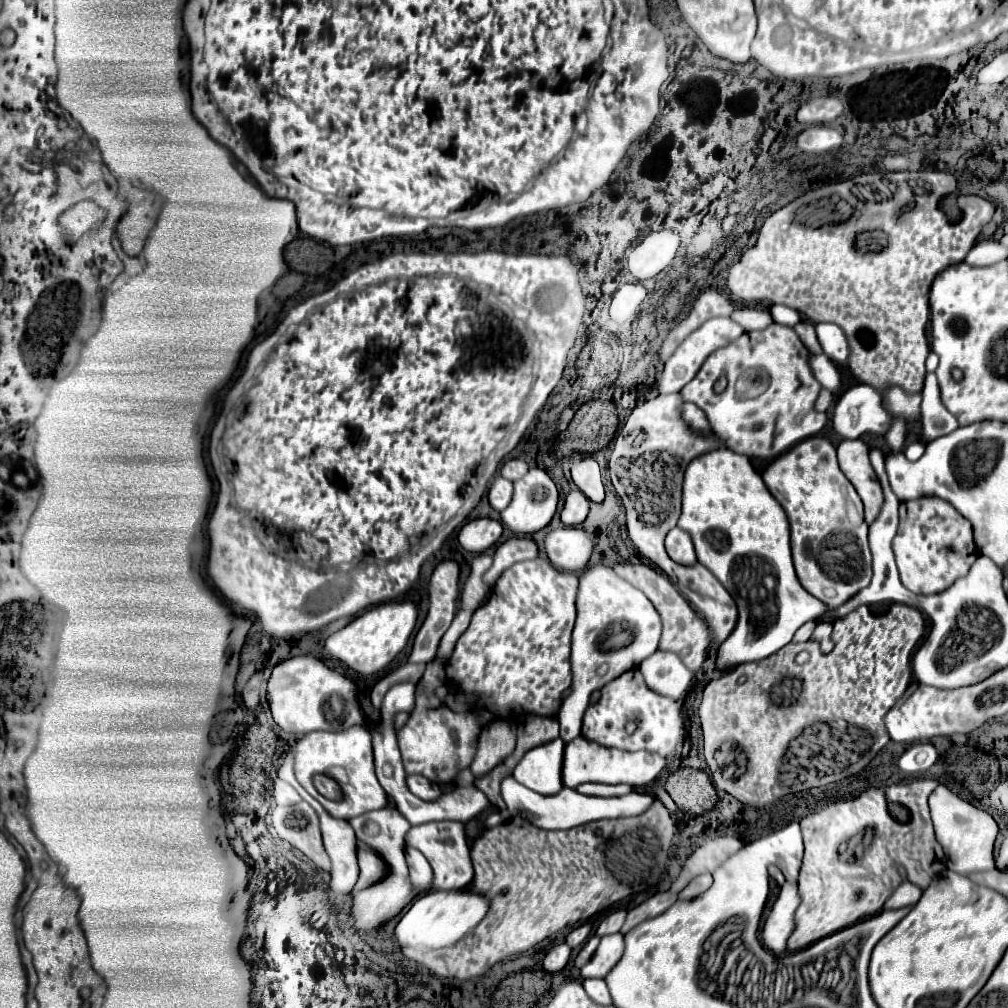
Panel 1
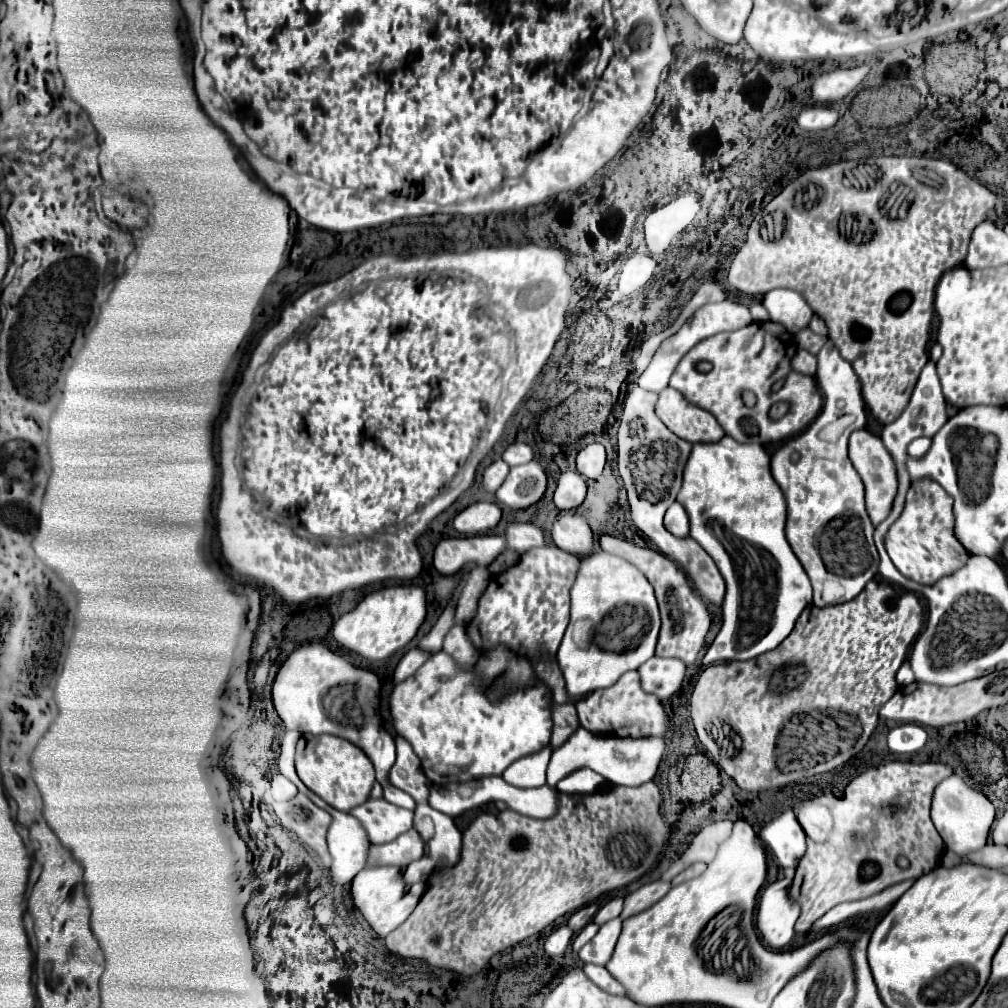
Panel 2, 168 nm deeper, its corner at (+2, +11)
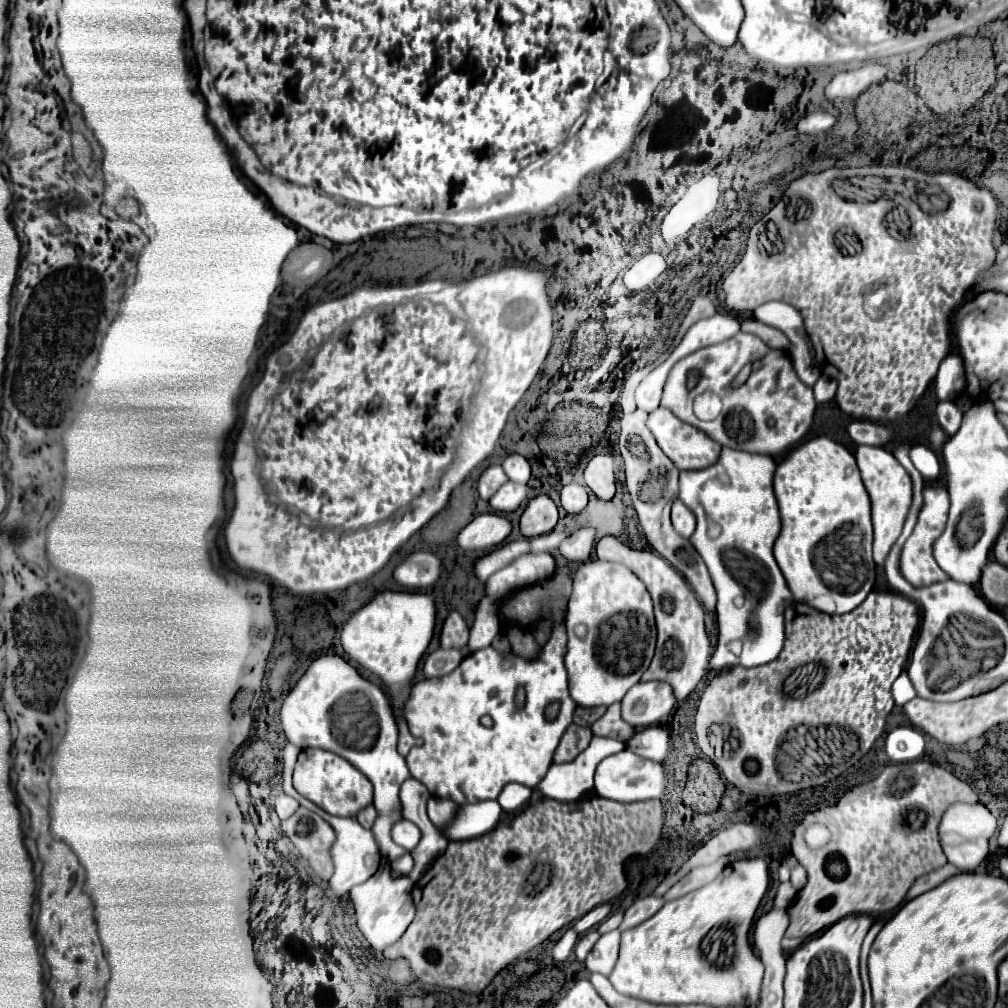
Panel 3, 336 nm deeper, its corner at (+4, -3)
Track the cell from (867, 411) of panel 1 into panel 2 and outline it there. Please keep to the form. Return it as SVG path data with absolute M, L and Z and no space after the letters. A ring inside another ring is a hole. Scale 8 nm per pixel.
M827 341L819 353L817 363L817 385L825 395L825 409L821 415L797 437L789 439L777 453L771 457L771 473L781 491L785 491L787 499L787 527L785 535L787 541L801 561L805 573L813 585L813 605L815 607L829 607L837 603L851 601L861 593L861 589L875 577L879 555L873 543L873 525L865 511L863 501L863 483L857 471L853 469L847 457L847 439L855 429L865 427L865 399L861 397L861 381L857 379L853 367L843 361L831 341Z

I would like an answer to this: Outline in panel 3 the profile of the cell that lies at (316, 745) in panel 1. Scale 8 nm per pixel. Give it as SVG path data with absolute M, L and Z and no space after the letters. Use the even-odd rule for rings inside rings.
M303 749L301 751L295 773L293 773L293 787L303 797L307 797L315 805L319 805L321 809L337 817L355 817L365 805L373 801L371 781L363 773L359 773L349 761L325 749Z

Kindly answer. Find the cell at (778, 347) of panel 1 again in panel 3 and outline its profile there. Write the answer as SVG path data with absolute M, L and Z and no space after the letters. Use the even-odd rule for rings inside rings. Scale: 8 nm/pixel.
M739 331L735 337L725 343L703 347L687 359L681 359L667 377L661 405L673 411L681 421L705 431L723 447L741 449L749 453L765 453L777 455L787 447L799 443L813 423L813 415L817 409L813 389L805 387L791 363L791 357L785 351L769 349L759 337L751 333ZM751 361L751 375L741 387L731 387L737 373ZM689 371L699 371L699 383L695 389L687 389ZM713 391L723 401L723 411L713 421L701 421L693 413L693 399L703 393ZM767 419L775 419L775 425L769 427Z

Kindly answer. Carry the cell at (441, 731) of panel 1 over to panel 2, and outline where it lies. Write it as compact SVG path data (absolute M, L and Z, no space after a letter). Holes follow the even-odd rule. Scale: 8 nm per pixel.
M439 651L431 655L413 677L399 683L389 699L395 733L407 739L421 759L423 773L437 785L439 777L469 781L483 775L501 775L515 757L535 753L551 739L551 691L541 683L533 689L519 689L497 703L489 703L485 687L475 679L473 669L465 671Z

